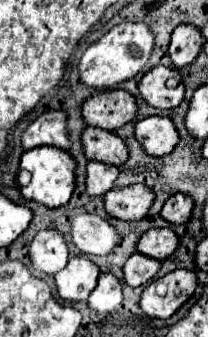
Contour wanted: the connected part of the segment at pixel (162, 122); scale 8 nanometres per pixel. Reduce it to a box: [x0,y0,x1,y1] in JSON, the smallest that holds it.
[136,115,178,155]

